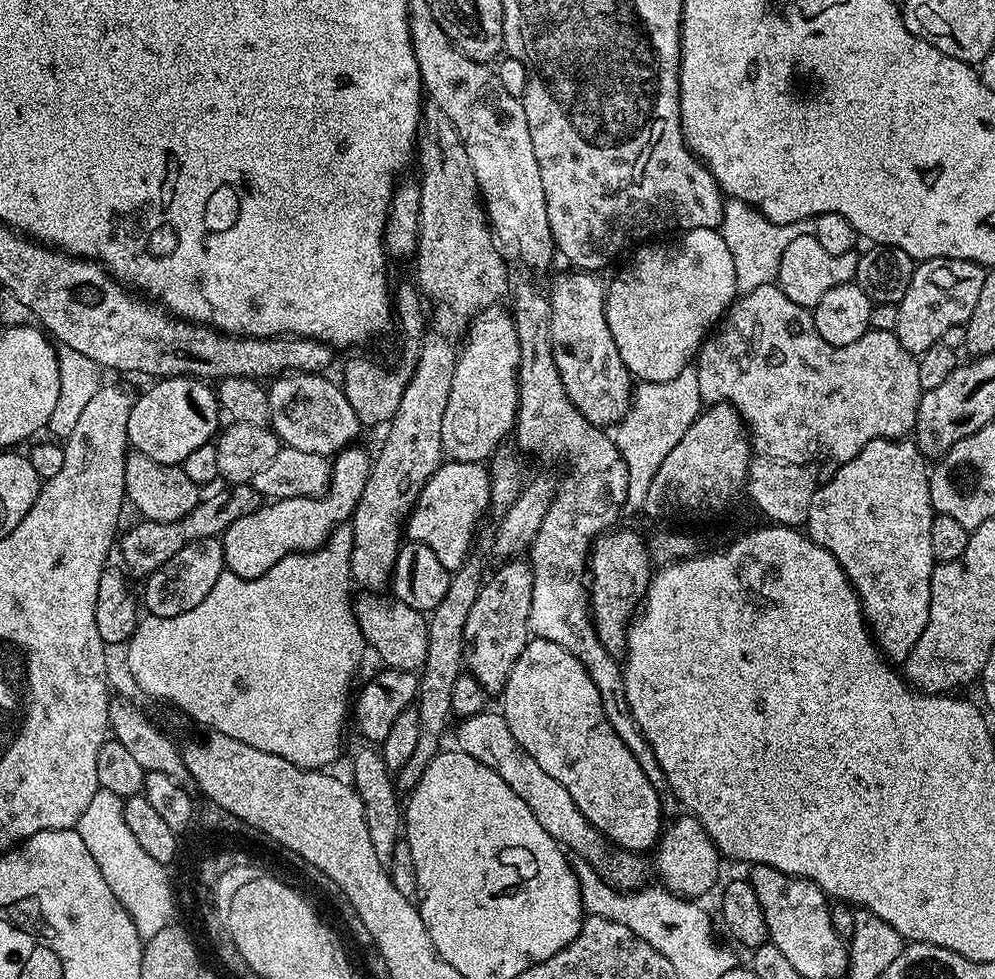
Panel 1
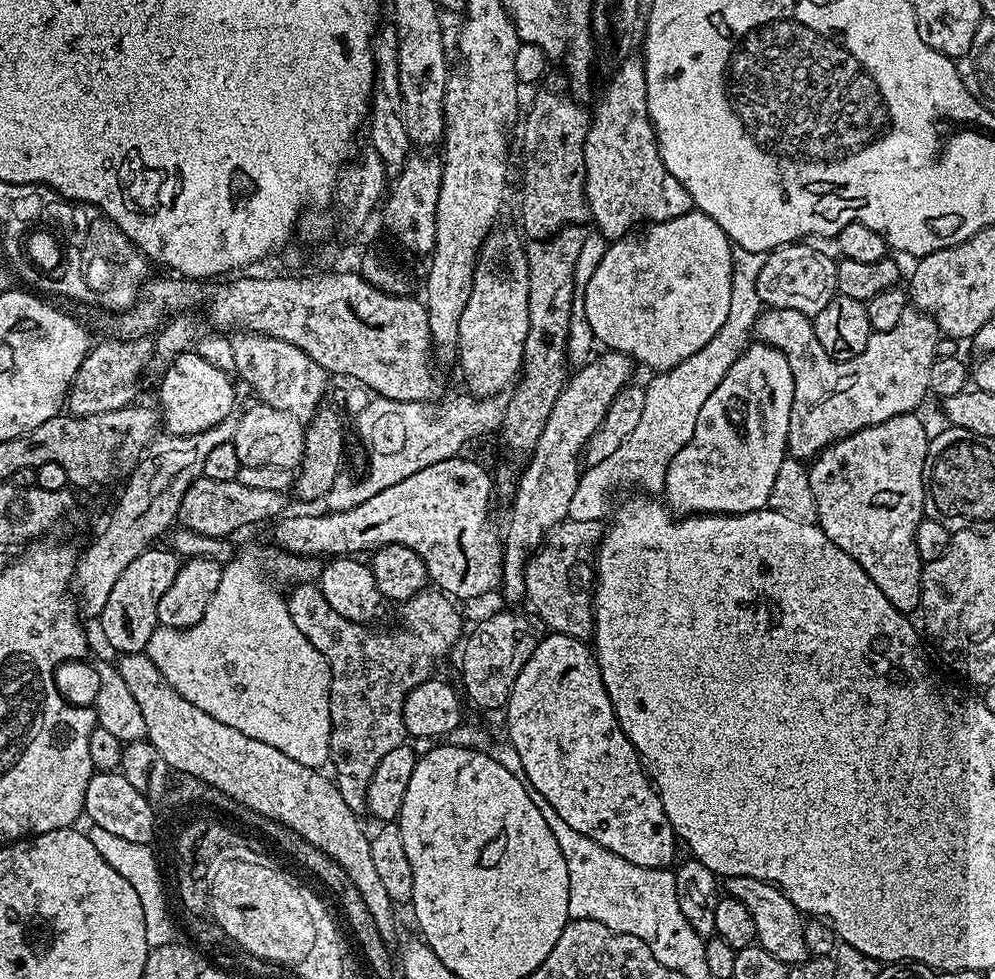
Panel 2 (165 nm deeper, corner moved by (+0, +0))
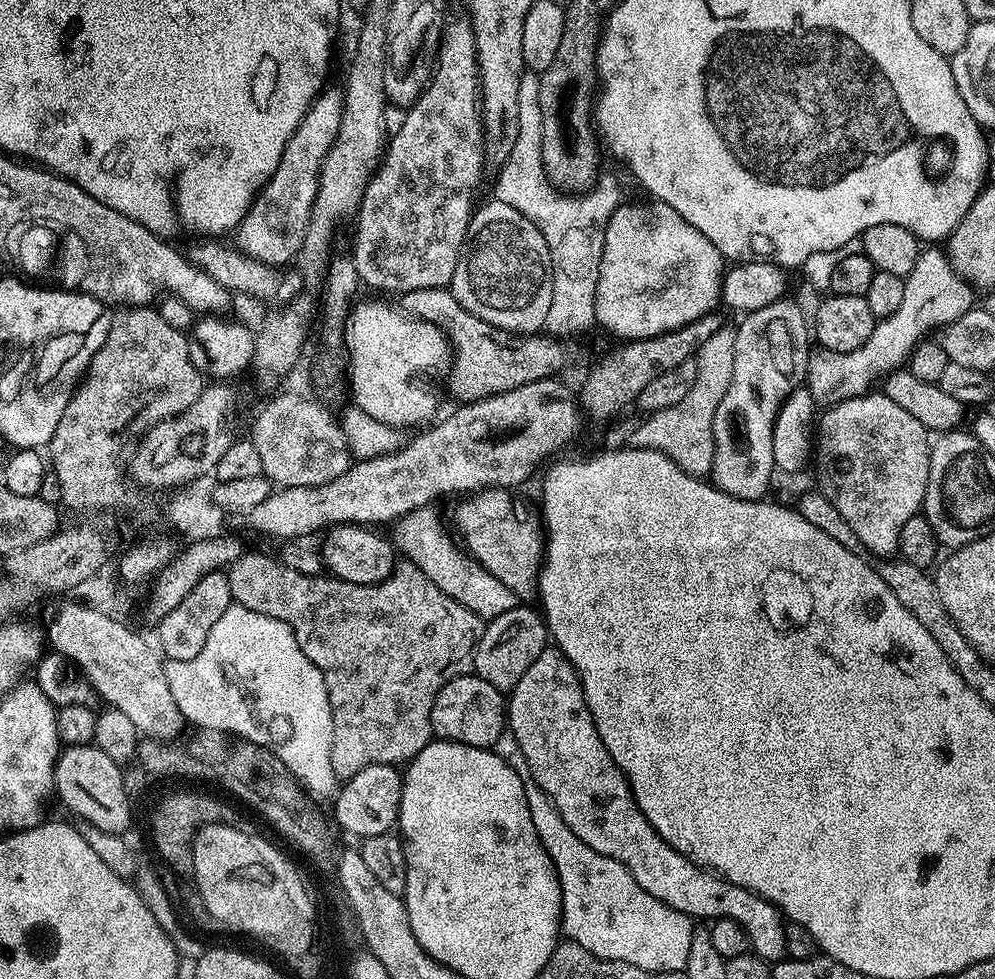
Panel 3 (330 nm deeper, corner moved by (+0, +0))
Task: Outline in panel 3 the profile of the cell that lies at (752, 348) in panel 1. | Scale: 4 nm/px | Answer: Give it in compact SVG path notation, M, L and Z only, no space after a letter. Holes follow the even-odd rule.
M928 246L914 262L914 270L904 277L902 303L884 320L877 320L870 338L849 352L831 352L817 347L808 360L806 389L817 405L831 406L846 398L863 396L875 382L883 381L896 368L907 365L908 355L929 334L947 328L974 307L974 289L961 278L948 261L943 247ZM933 331L933 332L932 332ZM872 384L872 385L871 385Z

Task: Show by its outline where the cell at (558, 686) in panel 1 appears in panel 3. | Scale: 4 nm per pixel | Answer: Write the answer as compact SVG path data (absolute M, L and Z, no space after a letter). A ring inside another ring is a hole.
M555 647L545 648L510 691L506 700L506 724L528 763L525 764L528 773L550 798L562 822L590 850L598 850L598 854L606 854L606 858L614 858L626 866L634 882L646 894L654 894L658 902L666 902L666 906L700 922L730 918L746 930L755 955L769 962L785 959L786 920L780 909L678 854L640 813L622 770L610 758L606 746L602 746L602 738L598 738L572 663Z

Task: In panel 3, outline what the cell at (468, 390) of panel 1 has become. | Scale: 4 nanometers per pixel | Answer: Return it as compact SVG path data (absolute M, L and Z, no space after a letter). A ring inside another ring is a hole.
M492 198L489 204L481 208L479 205L468 223L464 245L454 266L450 285L454 298L458 298L458 302L470 310L470 314L482 318L482 322L490 322L495 328L517 334L536 334L544 328L553 290L550 250L538 226L534 226L534 222L530 222L530 218L526 218L514 206L506 206L506 202Z

